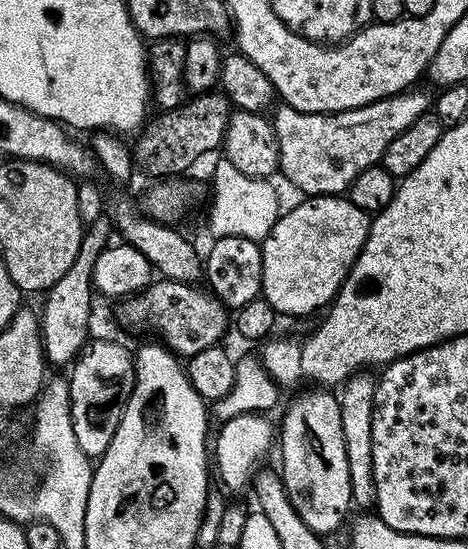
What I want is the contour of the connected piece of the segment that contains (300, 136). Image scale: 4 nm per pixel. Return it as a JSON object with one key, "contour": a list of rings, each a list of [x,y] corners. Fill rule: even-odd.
{"contour":[[[409,89],[365,107],[326,115],[306,113],[287,105],[277,106],[274,122],[280,146],[282,175],[308,197],[339,196],[347,192],[362,169],[375,167],[383,160],[386,146],[394,141],[394,137],[429,112],[431,98],[416,90]]]}

